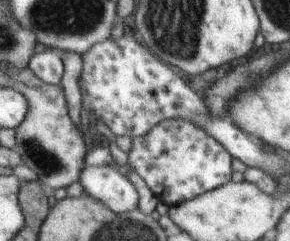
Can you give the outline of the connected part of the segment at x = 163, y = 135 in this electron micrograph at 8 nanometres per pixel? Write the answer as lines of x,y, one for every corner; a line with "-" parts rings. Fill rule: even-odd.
176,117
156,123
144,136
132,139
132,149
127,152
130,168
152,190
152,194
167,204
169,207
179,205
187,200
196,198
198,195
217,189
231,181
233,173
231,162
233,157
211,134
208,134
202,127
194,124
190,119

